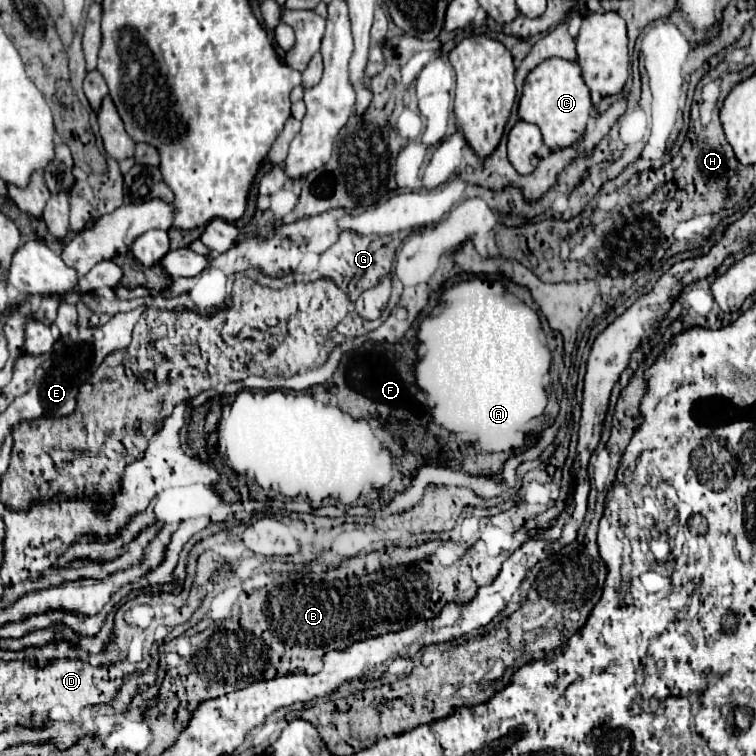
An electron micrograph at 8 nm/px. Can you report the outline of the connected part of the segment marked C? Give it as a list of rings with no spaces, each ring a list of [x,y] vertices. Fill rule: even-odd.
[[[547,59],[527,75],[523,97],[519,101],[519,117],[527,123],[539,125],[543,133],[543,141],[549,149],[569,147],[581,139],[587,129],[587,121],[593,109],[591,91],[583,81],[579,63],[571,63],[565,59]]]

